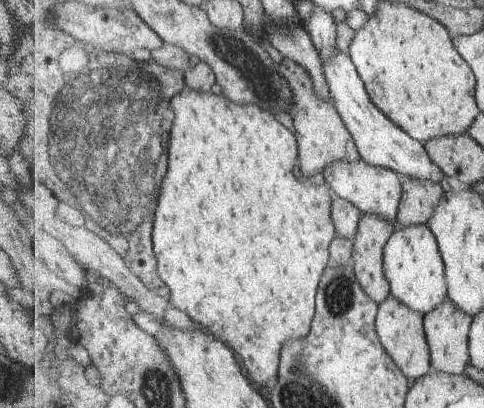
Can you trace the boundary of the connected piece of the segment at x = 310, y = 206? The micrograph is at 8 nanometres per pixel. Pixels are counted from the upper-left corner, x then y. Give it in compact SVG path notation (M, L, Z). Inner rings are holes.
M186 86L178 95L174 96L175 124L171 128L169 154L171 168L167 172L167 180L163 182L163 196L159 198L159 208L154 216L154 253L158 257L158 271L162 279L168 284L171 306L185 312L199 327L207 330L218 339L226 342L237 356L241 358L249 378L261 385L273 386L279 362L282 358L282 348L285 344L303 338L311 330L313 316L316 315L316 296L322 282L323 273L333 262L330 253L331 243L338 232L333 224L331 198L332 188L327 183L327 198L325 186L315 186L312 182L301 182L297 176L297 139L295 132L291 132L285 124L275 118L269 109L264 109L257 103L240 105L234 103L225 94L213 94L194 91Z

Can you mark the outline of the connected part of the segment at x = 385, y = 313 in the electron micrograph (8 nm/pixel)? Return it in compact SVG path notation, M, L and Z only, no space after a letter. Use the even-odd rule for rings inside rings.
M391 294L387 300L380 304L378 319L376 320L376 328L383 346L399 365L399 368L407 375L407 378L411 380L411 384L417 379L429 375L433 370L432 354L424 327L424 317L423 313L409 308Z

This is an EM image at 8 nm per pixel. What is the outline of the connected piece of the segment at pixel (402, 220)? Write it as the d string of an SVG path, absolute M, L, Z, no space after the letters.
M401 176L403 185L402 203L398 210L397 224L400 228L429 224L445 198L443 186L427 179L412 179Z

